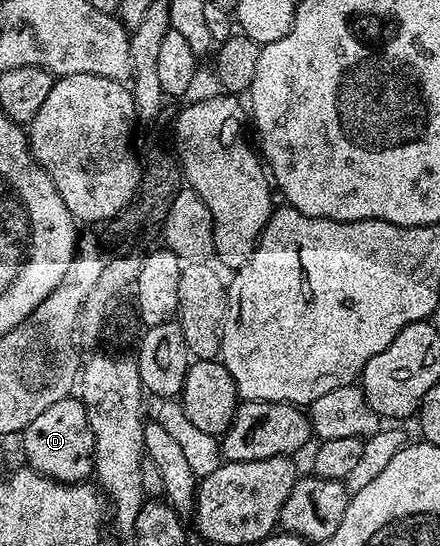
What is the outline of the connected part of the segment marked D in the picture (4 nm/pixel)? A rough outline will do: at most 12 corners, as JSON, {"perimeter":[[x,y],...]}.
{"perimeter":[[67,398],[23,430],[27,467],[59,484],[93,475],[94,430]]}

